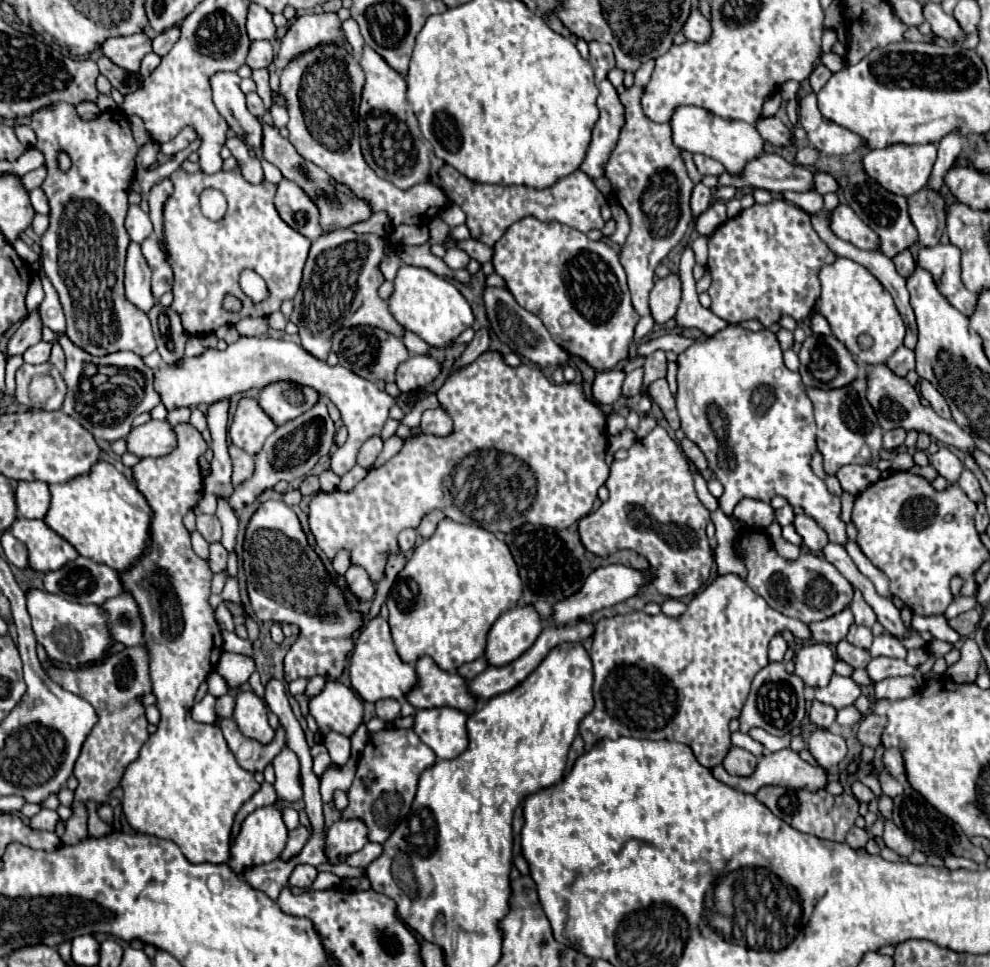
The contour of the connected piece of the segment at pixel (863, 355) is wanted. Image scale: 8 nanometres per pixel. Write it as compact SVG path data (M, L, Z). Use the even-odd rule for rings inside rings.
M837 257L835 263L825 265L819 271L821 299L817 311L829 321L833 335L863 363L879 365L885 363L891 353L903 345L905 325L893 303L893 297L883 289L883 285L859 263ZM859 335L871 335L873 345L869 349L859 347Z

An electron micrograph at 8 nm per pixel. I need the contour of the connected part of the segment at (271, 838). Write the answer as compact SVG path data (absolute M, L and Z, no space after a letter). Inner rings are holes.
M271 805L271 807L261 807L257 811L253 811L251 815L245 817L245 821L241 823L241 829L237 833L237 837L231 841L231 859L229 859L229 867L243 877L243 871L249 865L263 865L269 863L273 859L277 859L281 855L281 851L285 849L287 843L287 827L281 819L281 811Z

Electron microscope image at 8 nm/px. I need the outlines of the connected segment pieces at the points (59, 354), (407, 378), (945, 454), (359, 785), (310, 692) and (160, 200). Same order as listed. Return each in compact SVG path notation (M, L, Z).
M55 341L53 343L53 349L51 349L51 359L49 359L59 371L63 371L65 369L65 357L63 357L63 349L61 349L61 345Z
M413 355L397 369L397 387L401 393L413 393L427 387L441 373L441 365L427 355Z
M941 447L935 455L931 455L931 457L929 457L929 463L931 463L931 465L937 469L937 473L939 473L941 477L945 477L949 483L957 483L961 471L963 471L961 459L959 459L955 453L951 453L947 447Z
M383 729L369 735L367 747L357 763L355 781L347 793L349 807L343 819L361 819L369 827L369 839L383 843L409 813L417 791L419 775L435 765L435 753L417 737L413 729Z
M315 676L313 679L311 679L305 689L305 694L311 699L312 697L318 695L324 685L325 685L326 679L321 676Z
M169 179L155 185L149 193L149 207L151 207L149 217L153 221L153 229L157 233L159 243L161 243L161 233L163 233L163 205L169 199L169 193L173 193L173 183Z

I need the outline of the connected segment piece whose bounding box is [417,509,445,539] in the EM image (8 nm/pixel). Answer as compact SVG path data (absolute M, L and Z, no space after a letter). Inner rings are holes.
M435 509L435 511L431 511L429 515L425 515L423 517L423 521L421 521L421 525L417 527L417 533L421 535L421 537L431 537L433 533L435 533L435 529L437 529L437 523L443 519L445 515L443 515L443 511L439 511L439 509Z

